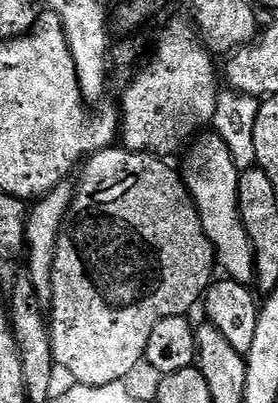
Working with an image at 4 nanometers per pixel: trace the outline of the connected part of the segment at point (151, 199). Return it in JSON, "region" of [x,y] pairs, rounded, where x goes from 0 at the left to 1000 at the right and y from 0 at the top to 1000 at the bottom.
{"region":[[[446,367],[356,372],[320,385],[313,400],[288,414],[291,444],[270,452],[263,501],[234,531],[227,556],[212,566],[212,591],[198,605],[198,650],[183,675],[183,744],[169,752],[169,797],[183,834],[183,873],[194,901],[219,908],[263,935],[266,950],[295,958],[367,958],[450,948],[460,928],[522,898],[529,844],[543,844],[543,824],[558,824],[558,804],[572,794],[644,789],[676,782],[694,757],[719,752],[737,737],[741,720],[770,697],[773,605],[737,583],[723,553],[723,524],[709,519],[705,499],[665,459],[662,439],[637,432],[604,412],[608,402],[543,382],[496,382]]]}

